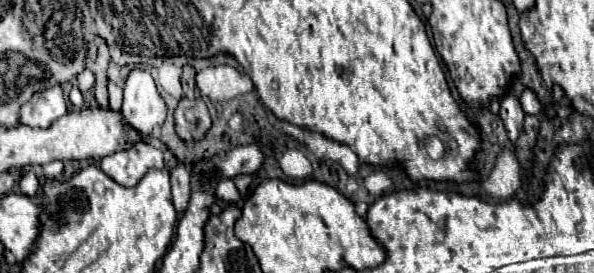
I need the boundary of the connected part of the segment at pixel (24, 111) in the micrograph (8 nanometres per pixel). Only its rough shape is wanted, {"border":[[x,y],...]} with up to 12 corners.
{"border":[[59,85],[35,93],[19,119],[29,127],[51,127],[67,113]]}

